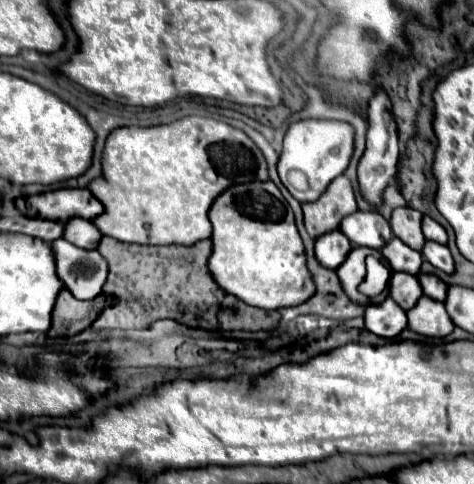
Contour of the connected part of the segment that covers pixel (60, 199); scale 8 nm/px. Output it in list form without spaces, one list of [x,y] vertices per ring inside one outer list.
[[[61,188],[35,196],[21,196],[15,206],[25,216],[67,222],[69,218],[93,220],[103,212],[103,204],[85,188]]]

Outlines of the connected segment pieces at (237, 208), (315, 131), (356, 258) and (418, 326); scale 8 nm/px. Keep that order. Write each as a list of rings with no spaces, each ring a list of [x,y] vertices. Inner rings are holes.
[[[245,182],[245,184],[229,186],[211,204],[209,220],[213,226],[213,236],[211,236],[213,254],[209,256],[209,272],[213,274],[215,282],[227,294],[233,294],[239,300],[243,300],[245,304],[263,308],[263,310],[297,306],[313,296],[315,284],[305,266],[305,248],[303,248],[301,236],[297,232],[293,212],[287,204],[283,204],[275,196],[271,196],[263,188],[263,182]]]
[[[299,120],[289,126],[283,142],[283,152],[277,162],[277,172],[283,182],[283,186],[291,192],[293,198],[303,202],[317,200],[323,190],[329,186],[333,178],[343,174],[343,170],[349,164],[349,158],[353,154],[353,128],[347,122],[335,122],[335,120]],[[289,172],[301,172],[307,178],[307,190],[297,190],[289,182]]]
[[[353,248],[347,260],[337,268],[337,276],[341,278],[341,286],[345,286],[345,294],[353,298],[359,306],[367,306],[369,298],[357,292],[357,286],[365,278],[365,256],[369,256],[369,248]]]
[[[421,296],[417,300],[417,306],[413,306],[413,310],[407,312],[407,318],[409,318],[409,328],[423,336],[443,338],[451,334],[451,330],[455,328],[455,324],[445,312],[443,302],[437,302],[427,296]]]

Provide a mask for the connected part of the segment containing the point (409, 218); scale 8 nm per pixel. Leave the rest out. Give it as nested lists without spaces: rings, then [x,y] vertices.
[[[405,206],[405,208],[393,210],[389,224],[397,238],[401,238],[413,250],[421,252],[421,246],[425,246],[425,236],[421,232],[421,220],[423,220],[423,214],[419,210]]]

